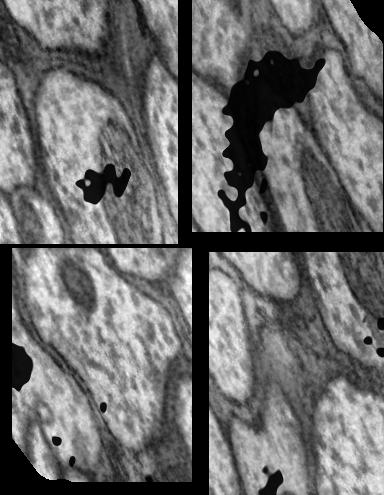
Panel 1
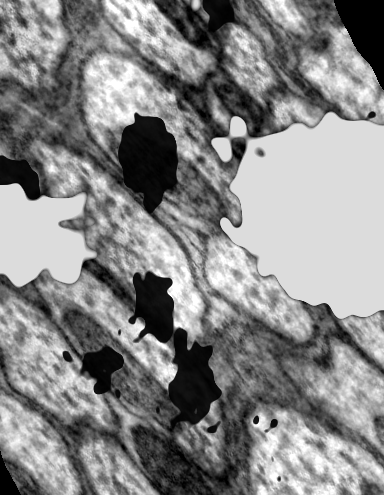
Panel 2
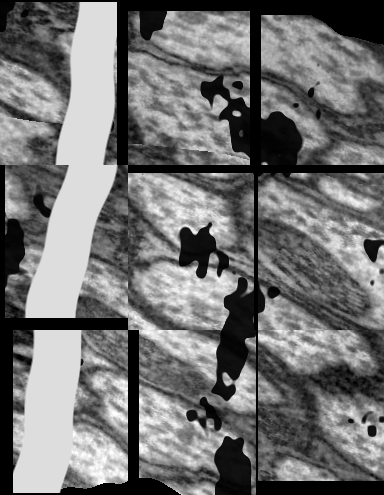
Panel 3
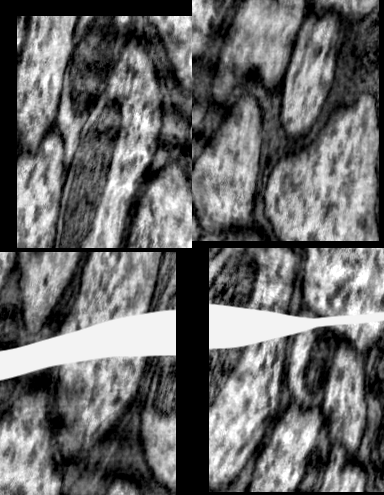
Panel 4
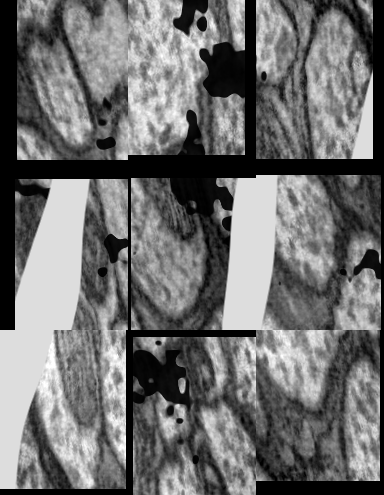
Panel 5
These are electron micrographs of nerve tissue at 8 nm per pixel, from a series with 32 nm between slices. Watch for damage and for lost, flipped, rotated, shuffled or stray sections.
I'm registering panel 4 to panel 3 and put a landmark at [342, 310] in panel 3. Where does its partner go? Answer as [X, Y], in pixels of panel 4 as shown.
[154, 389]

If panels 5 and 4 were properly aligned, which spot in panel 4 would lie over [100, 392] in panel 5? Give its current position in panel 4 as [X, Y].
[56, 230]

